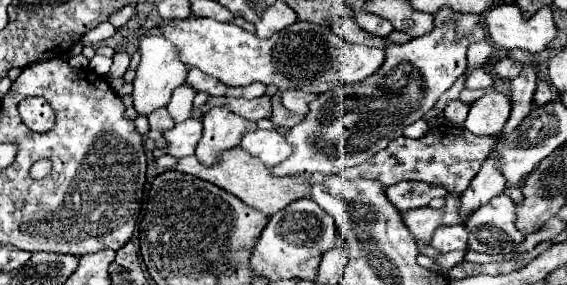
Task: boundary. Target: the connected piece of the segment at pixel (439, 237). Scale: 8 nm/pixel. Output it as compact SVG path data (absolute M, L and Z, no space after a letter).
M443 226L435 232L435 238L431 240L431 246L441 252L451 252L457 248L467 246L467 228L465 226Z

